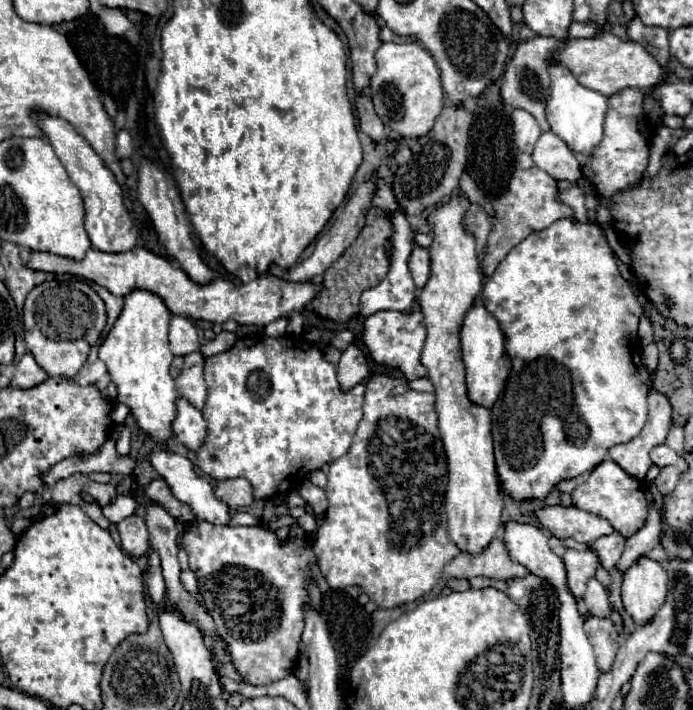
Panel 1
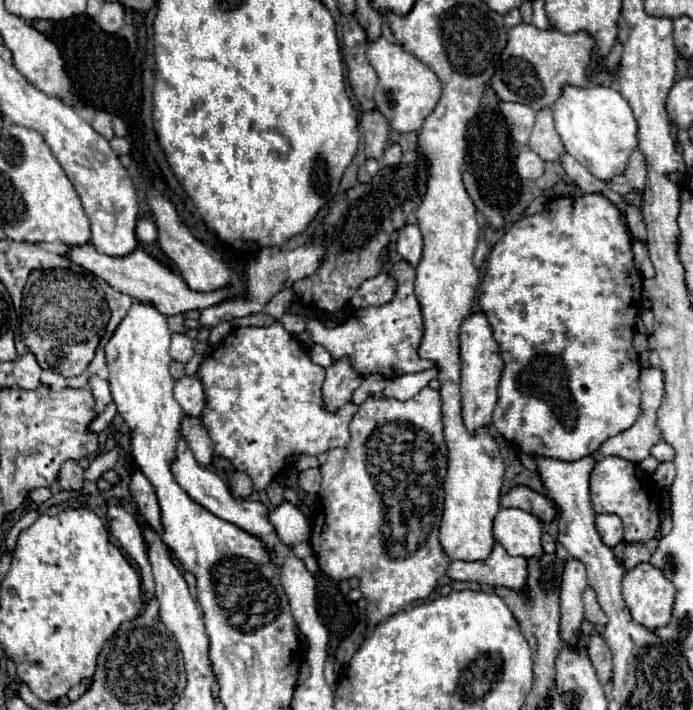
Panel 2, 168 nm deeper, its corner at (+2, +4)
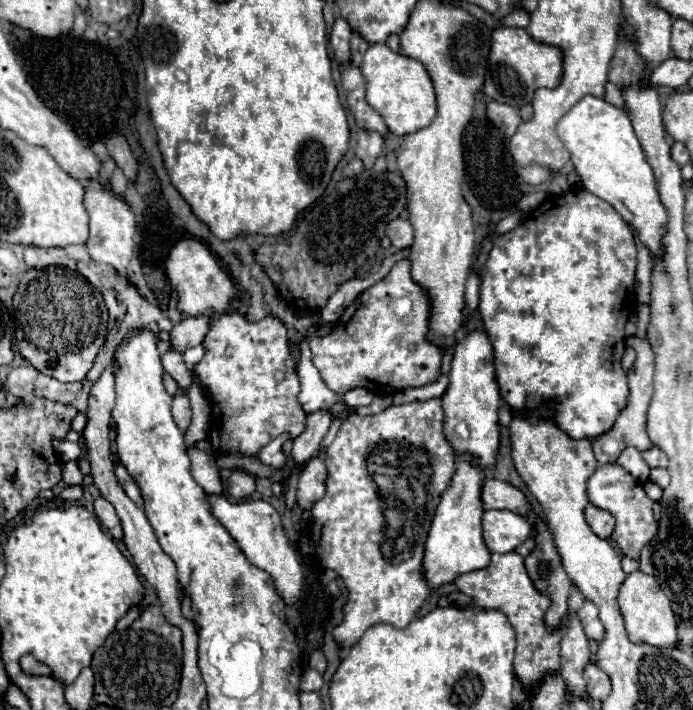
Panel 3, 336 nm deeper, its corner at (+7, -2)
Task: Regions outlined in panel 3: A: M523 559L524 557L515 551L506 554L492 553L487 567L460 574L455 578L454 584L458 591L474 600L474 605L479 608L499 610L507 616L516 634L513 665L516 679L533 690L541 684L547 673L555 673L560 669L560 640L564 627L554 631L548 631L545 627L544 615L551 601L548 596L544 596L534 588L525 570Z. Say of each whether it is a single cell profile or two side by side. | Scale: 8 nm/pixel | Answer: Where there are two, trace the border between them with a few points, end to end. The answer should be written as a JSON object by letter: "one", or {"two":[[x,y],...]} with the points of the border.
{"A":"one"}

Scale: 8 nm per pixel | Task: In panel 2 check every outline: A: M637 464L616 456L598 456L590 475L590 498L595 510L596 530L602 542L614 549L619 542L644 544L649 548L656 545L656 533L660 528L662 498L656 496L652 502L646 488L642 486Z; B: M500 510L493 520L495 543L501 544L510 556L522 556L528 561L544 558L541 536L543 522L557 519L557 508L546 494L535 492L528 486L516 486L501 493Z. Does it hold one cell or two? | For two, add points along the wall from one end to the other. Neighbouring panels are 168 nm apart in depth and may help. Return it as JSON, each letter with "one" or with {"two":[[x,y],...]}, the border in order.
{"A":{"two":[[596,515],[606,512],[615,513],[622,522],[623,540]]},"B":{"two":[[501,507],[524,509],[529,511],[541,523]]}}

